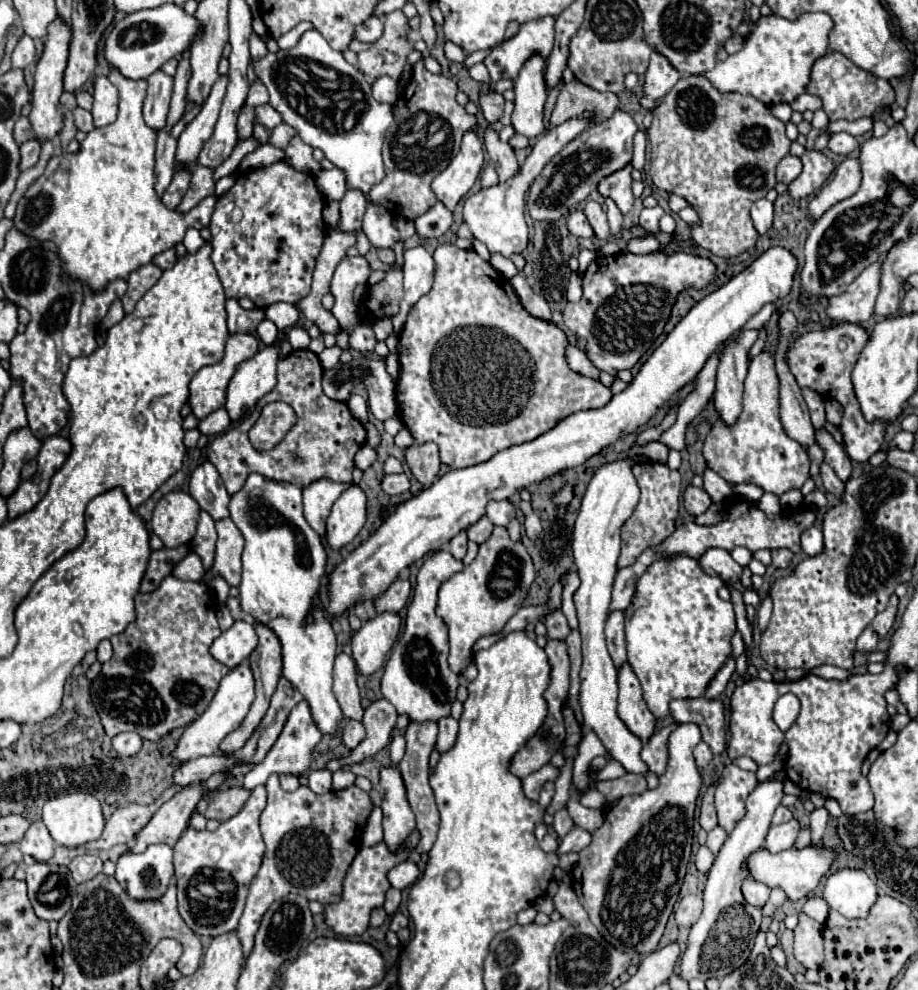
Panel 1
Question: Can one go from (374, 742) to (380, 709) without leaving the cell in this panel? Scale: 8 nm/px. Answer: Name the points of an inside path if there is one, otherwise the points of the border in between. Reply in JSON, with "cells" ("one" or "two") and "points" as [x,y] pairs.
{"cells":"one","points":[[378,728]]}

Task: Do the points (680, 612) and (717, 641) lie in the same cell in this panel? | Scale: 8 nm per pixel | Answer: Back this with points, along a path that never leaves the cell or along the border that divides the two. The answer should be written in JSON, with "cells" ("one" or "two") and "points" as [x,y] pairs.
{"cells":"one","points":[[697,644],[716,645]]}

